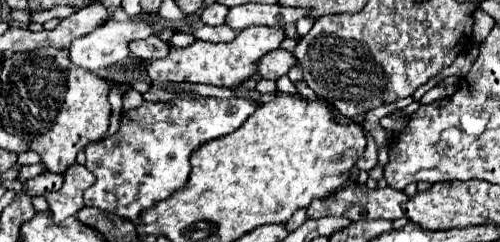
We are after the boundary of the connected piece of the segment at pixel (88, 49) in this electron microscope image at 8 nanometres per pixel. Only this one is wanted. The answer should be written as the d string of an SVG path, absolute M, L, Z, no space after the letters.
M109 20L103 24L103 28L97 28L95 32L73 40L69 54L71 62L87 68L91 72L99 72L107 66L119 64L129 56L127 44L131 40L147 38L155 32L155 26L151 20L129 20L129 22L115 22Z

